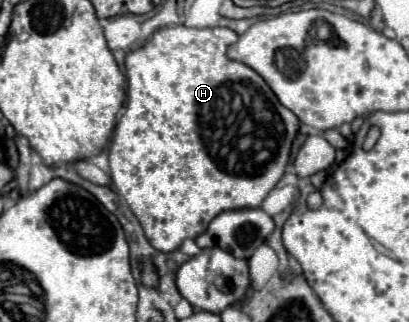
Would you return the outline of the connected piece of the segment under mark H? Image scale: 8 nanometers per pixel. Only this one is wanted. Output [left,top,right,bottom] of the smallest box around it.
[109,25,299,253]

